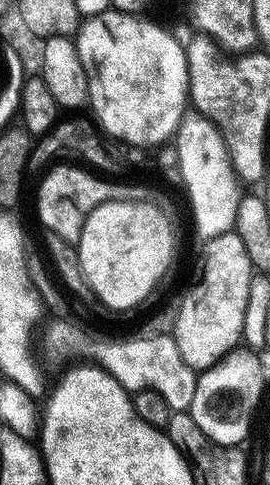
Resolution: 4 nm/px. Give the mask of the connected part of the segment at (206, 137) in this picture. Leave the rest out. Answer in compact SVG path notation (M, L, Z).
M185 113L180 119L180 126L176 129L174 145L180 161L178 174L184 181L185 195L187 199L196 203L197 217L190 220L191 225L200 222L200 230L204 234L222 236L229 233L236 224L236 212L242 197L242 183L234 172L220 129L201 114Z

